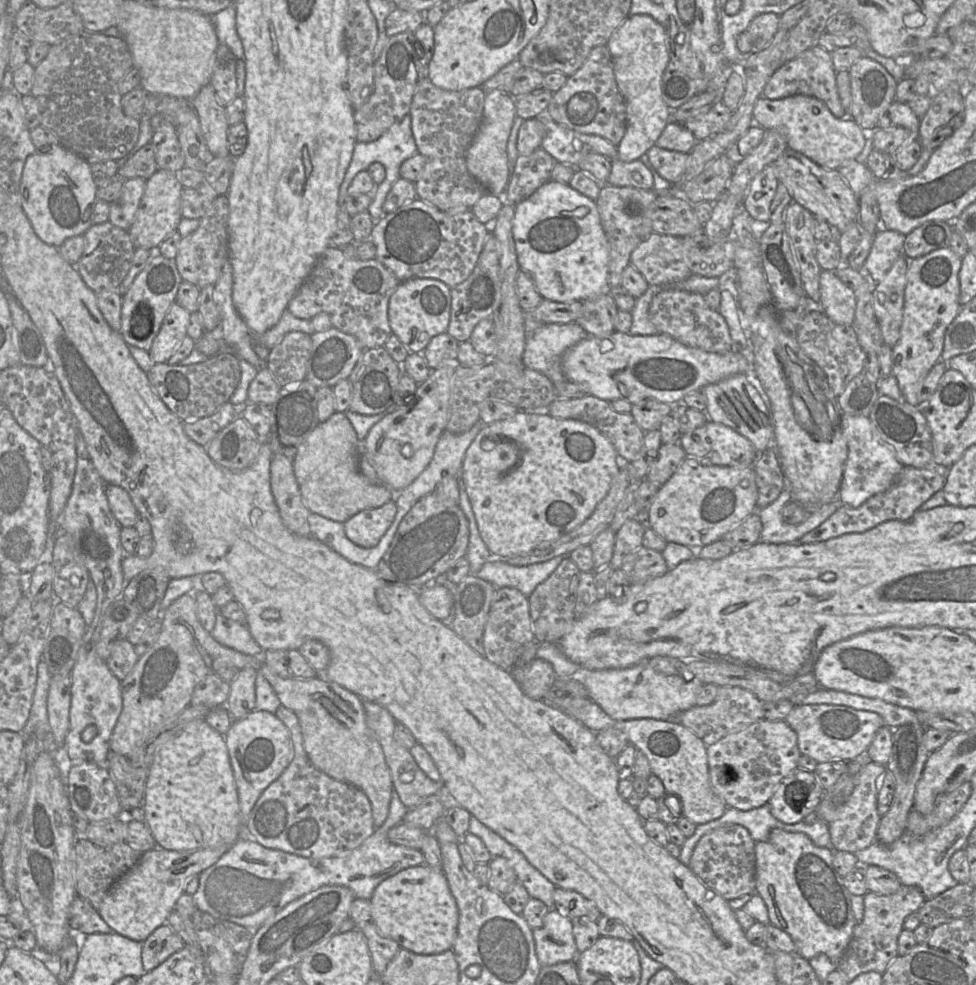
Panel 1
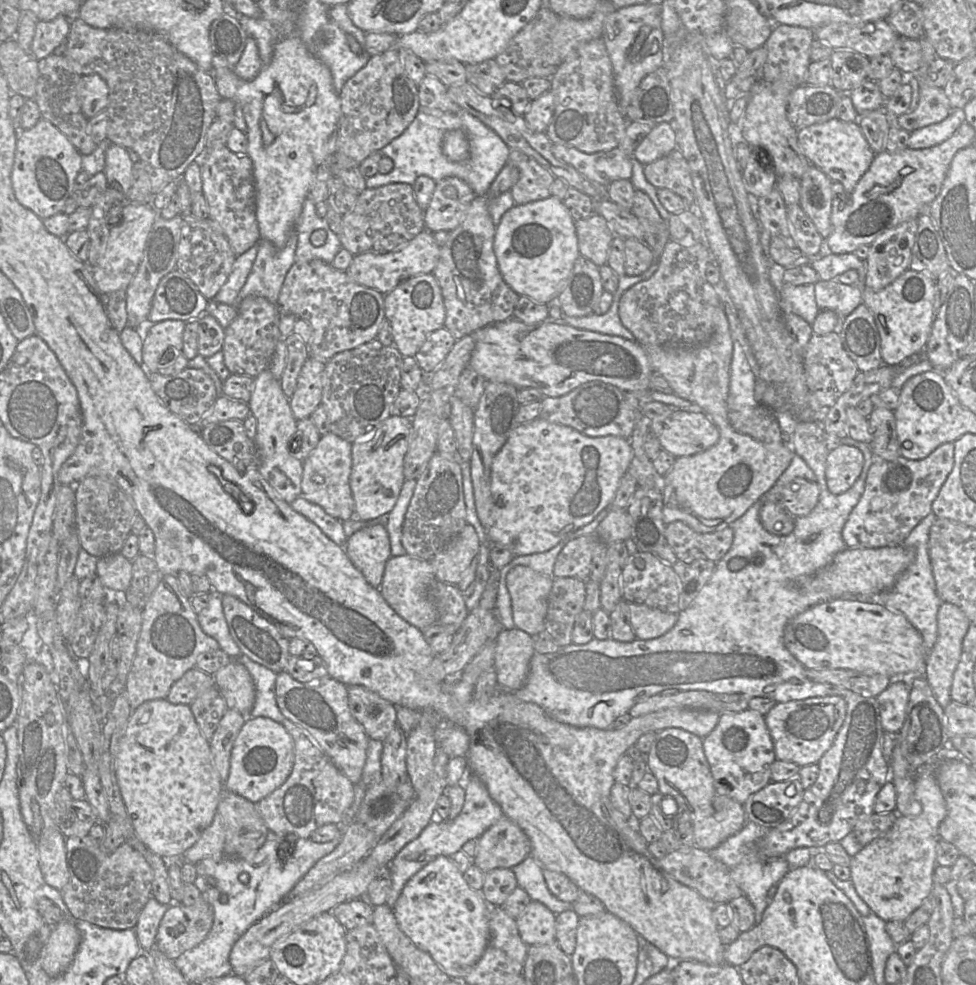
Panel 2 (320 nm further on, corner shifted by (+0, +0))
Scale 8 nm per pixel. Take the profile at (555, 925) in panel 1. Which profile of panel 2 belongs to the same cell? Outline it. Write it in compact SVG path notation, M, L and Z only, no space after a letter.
M531 900L516 923L522 941L528 946L555 942L556 915L538 901Z

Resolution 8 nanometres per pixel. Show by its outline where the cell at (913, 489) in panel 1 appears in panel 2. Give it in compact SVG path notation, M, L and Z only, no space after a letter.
M944 443L929 456L921 460L908 460L902 456L894 461L876 459L871 465L865 483L865 490L854 507L842 531L847 548L882 548L901 545L912 529L929 513L954 466L954 443Z

